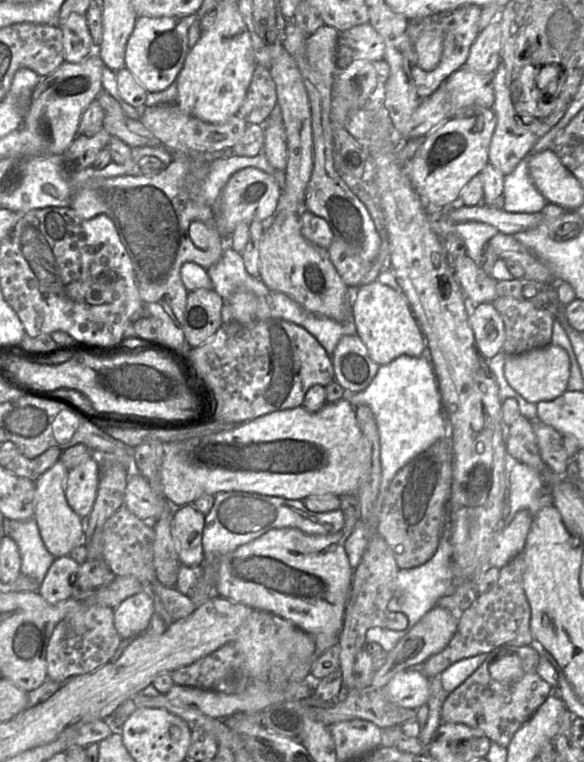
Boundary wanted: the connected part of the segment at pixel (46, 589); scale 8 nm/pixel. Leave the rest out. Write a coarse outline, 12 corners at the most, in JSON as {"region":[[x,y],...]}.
{"region":[[69,555],[54,560],[38,590],[56,605],[72,597],[79,566]]}

